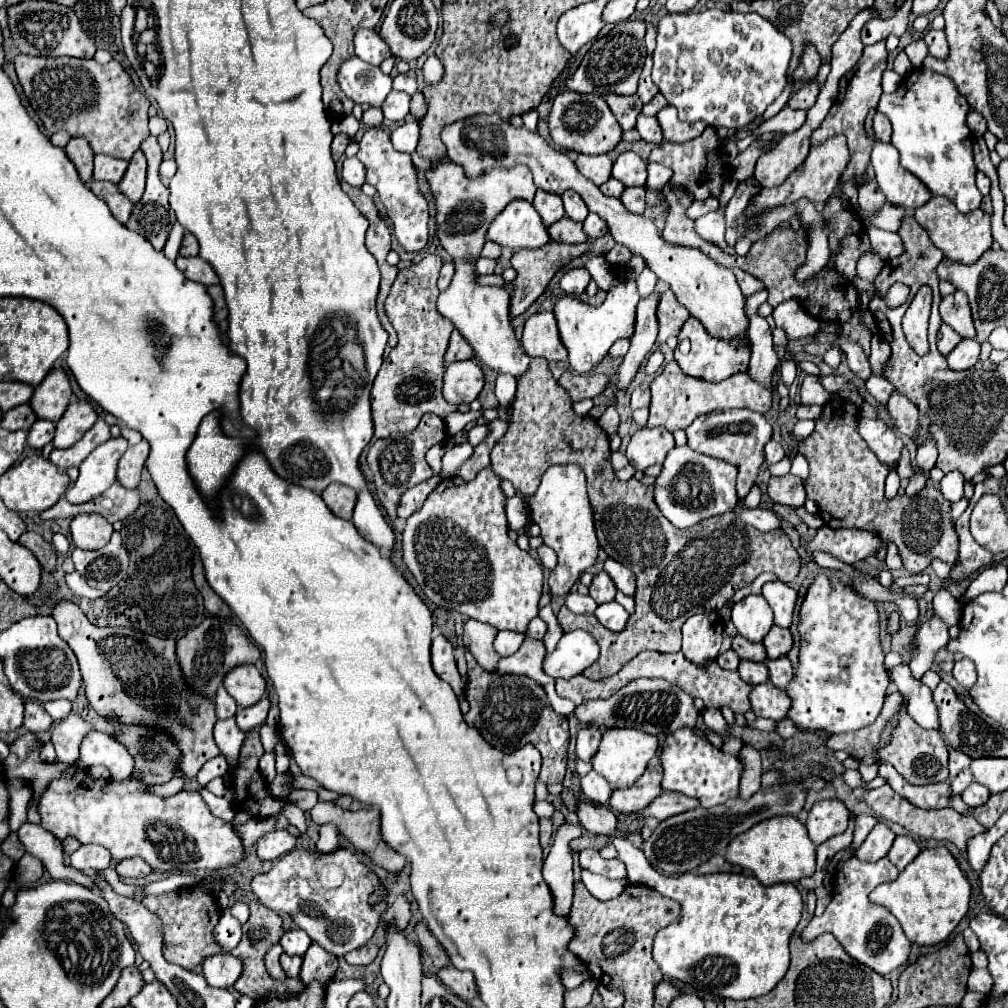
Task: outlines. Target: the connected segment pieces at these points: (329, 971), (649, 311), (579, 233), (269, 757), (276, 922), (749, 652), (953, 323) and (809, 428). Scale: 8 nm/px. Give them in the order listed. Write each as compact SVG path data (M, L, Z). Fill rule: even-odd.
M312 944L308 948L308 952L304 954L300 978L304 980L304 984L308 984L312 980L320 980L324 986L328 986L328 982L336 974L336 970L338 970L338 958L330 952L326 952L324 948L320 948L318 944Z
M652 292L646 298L640 298L638 302L638 316L636 316L636 330L630 340L630 350L624 356L618 372L618 388L626 388L630 380L634 378L640 362L646 358L646 354L652 350L658 334L658 292Z
M566 216L560 218L558 222L554 222L548 228L548 234L550 234L550 240L554 240L554 242L564 242L564 244L588 242L588 236L584 234L582 224L574 222L574 220L568 220Z
M268 752L260 758L260 772L266 778L266 782L272 782L276 776L276 768L274 768L274 754Z
M256 900L250 902L250 920L248 920L248 922L244 924L244 928L242 928L244 934L242 934L240 944L230 952L230 954L234 954L236 958L240 958L242 964L244 964L242 976L240 976L240 978L236 980L236 984L234 984L234 988L236 988L240 994L258 1000L258 998L270 996L270 994L274 994L274 996L286 996L286 994L298 994L298 992L302 992L304 984L302 984L300 978L276 980L276 978L272 978L272 976L268 974L268 970L266 970L266 966L264 966L264 954L266 954L266 950L270 950L270 948L272 948L274 944L278 944L278 940L280 940L280 928L282 928L282 920L280 920L280 916L278 916L274 910L268 910L266 906L258 904Z
M742 636L732 638L732 650L742 658L742 660L752 660L752 662L764 662L766 652L760 642L750 642Z
M956 290L954 294L942 298L940 316L962 338L974 338L976 336L974 324L972 324L972 316L970 316L970 306L968 306L966 294L962 290Z
M800 420L800 422L794 424L794 430L792 430L792 432L794 432L794 438L796 438L796 440L798 440L798 438L802 440L802 438L808 437L808 434L813 432L813 430L814 420Z

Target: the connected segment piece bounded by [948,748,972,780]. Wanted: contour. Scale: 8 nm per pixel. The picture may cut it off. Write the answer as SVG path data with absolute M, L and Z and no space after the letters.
M950 748L948 750L950 752L950 762L948 762L948 768L950 768L950 780L960 772L960 770L964 770L964 768L968 768L970 766L970 756L966 756L964 752L958 752L958 750L954 750L954 748Z

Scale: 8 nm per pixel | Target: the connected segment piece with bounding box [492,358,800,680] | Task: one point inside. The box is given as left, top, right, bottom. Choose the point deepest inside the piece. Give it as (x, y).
(678, 572)

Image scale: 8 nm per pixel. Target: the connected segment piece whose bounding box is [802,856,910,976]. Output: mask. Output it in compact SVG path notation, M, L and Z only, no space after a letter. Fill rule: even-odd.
M852 856L842 864L840 872L834 878L832 902L826 906L820 918L810 920L810 924L802 932L802 938L814 940L822 932L830 932L844 946L844 950L850 954L852 960L858 960L860 964L872 968L874 972L888 976L892 970L900 968L908 960L910 940L906 940L898 920L884 906L872 904L868 896L878 884L890 882L896 876L898 868L888 858L882 858L878 862L862 862L856 856Z

